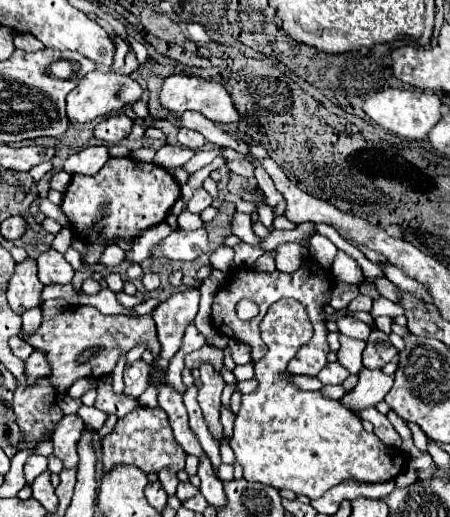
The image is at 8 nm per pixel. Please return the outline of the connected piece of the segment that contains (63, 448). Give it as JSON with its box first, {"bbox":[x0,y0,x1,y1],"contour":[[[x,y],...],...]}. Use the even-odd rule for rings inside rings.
{"bbox":[53,414,85,468],"contour":[[[77,414],[63,416],[59,420],[59,426],[55,426],[55,432],[53,432],[55,452],[53,454],[57,458],[61,458],[67,468],[73,468],[73,466],[79,464],[79,456],[77,456],[75,448],[77,448],[77,442],[79,442],[83,426],[85,424]]]}

